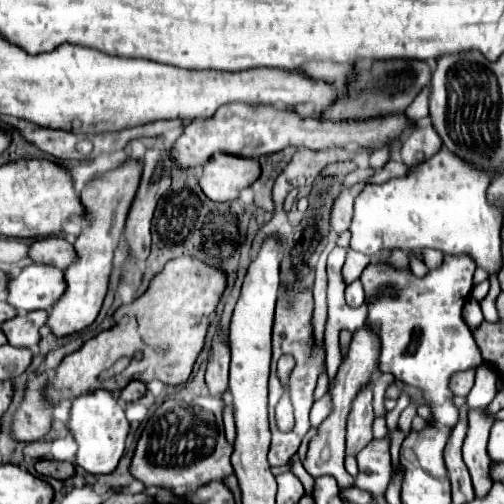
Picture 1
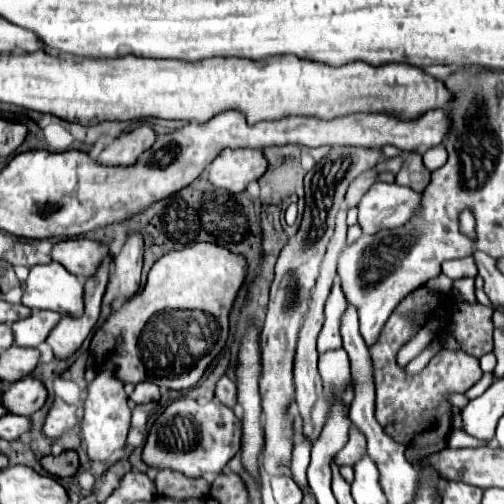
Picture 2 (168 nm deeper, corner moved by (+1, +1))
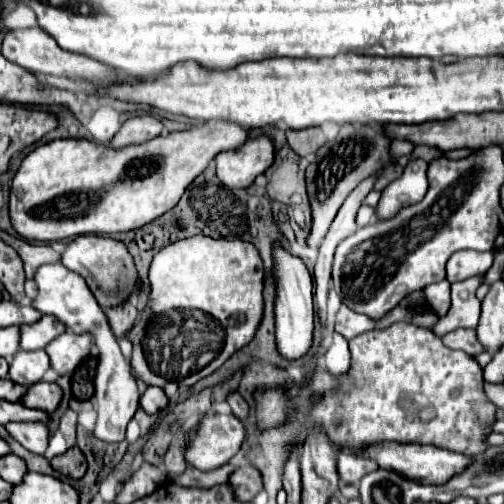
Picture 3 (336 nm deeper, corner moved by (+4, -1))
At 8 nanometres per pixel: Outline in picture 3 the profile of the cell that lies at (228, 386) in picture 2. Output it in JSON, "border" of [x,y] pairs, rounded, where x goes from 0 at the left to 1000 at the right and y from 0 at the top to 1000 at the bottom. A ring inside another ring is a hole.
{"border":[[[464,774],[464,778],[456,778],[452,782],[452,790],[448,790],[448,798],[456,802],[456,810],[460,810],[460,821],[464,825],[472,825],[476,833],[484,833],[488,825],[492,825],[492,802],[488,802],[488,794]]]}

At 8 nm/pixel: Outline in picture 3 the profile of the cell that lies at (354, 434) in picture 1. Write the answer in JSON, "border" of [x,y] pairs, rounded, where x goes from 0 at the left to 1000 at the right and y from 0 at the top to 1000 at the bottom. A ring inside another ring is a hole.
{"border":[[[675,897],[671,903],[671,940],[675,940],[675,952],[687,960],[710,960],[722,940],[746,929],[750,921],[734,909],[694,901],[694,897]]]}

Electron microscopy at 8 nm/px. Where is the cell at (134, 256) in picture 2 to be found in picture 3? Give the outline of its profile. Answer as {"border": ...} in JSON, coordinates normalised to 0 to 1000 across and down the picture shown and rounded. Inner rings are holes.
{"border":[[[246,599],[230,611],[206,611],[206,619],[214,627],[214,643],[218,643],[218,651],[234,675],[246,671],[246,663],[262,651],[262,643],[274,627],[270,611],[250,611],[250,607],[254,607],[254,599]]]}

